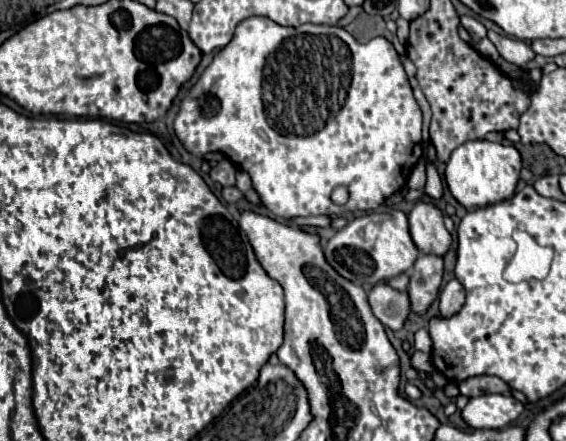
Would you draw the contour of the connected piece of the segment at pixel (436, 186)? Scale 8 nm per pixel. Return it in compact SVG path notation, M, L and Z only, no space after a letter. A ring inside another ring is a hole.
M428 162L428 182L424 186L424 192L432 198L432 200L440 200L442 198L442 180L436 172L436 166L432 162Z

